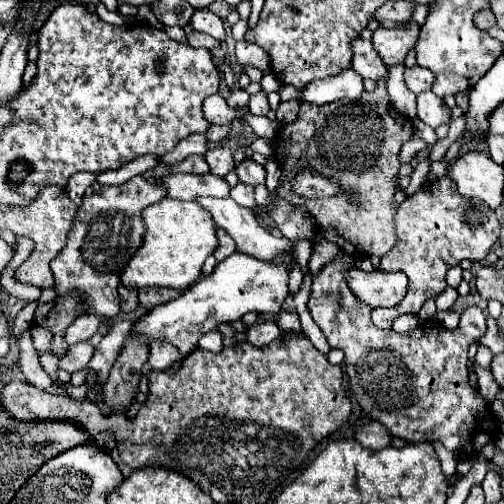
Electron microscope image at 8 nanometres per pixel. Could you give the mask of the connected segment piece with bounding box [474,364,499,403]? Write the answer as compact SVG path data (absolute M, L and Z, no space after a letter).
M475 364L474 372L478 378L479 394L485 401L492 403L499 391L499 385L495 382L491 371Z

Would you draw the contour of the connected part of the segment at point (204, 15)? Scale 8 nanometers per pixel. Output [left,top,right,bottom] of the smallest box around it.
[191,9,225,41]

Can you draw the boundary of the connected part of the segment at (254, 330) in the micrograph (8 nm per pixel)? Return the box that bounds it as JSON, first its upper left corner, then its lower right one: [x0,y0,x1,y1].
[247,321,281,347]

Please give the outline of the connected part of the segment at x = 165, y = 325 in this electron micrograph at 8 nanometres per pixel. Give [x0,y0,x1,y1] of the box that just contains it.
[135,251,301,355]

